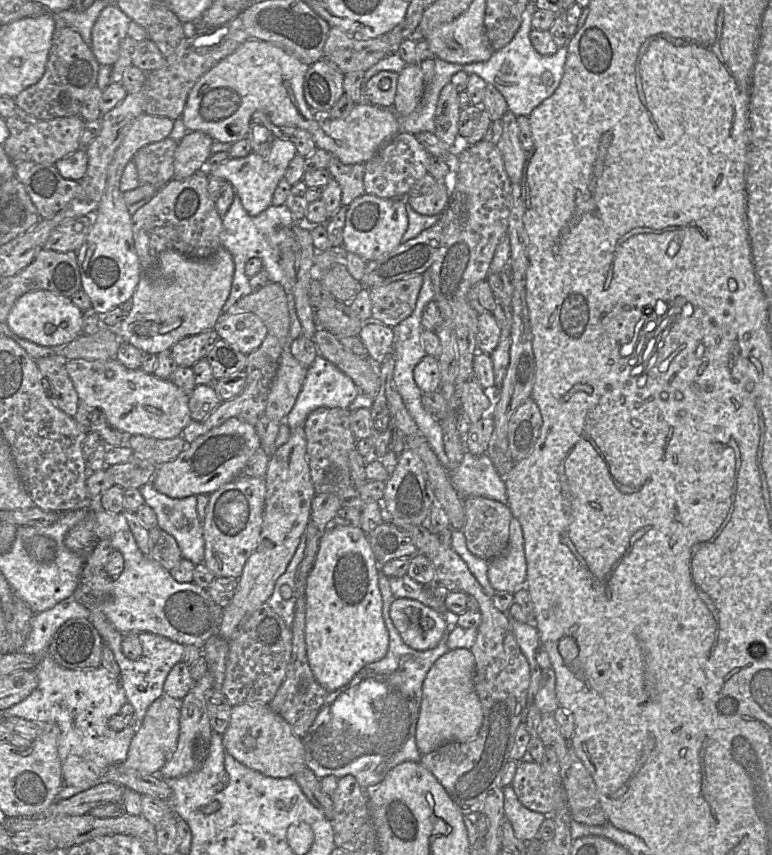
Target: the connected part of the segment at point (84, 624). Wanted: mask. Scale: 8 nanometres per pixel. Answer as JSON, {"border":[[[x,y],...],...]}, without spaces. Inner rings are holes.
{"border":[[[73,618],[53,635],[47,654],[64,668],[96,668],[101,664],[103,646],[102,638],[88,619]]]}

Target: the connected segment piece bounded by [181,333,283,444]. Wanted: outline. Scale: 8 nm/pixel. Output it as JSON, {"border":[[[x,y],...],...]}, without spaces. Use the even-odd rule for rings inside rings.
{"border":[[[268,333],[261,345],[247,355],[247,366],[245,369],[247,380],[243,391],[230,400],[222,401],[204,420],[191,420],[181,433],[186,443],[192,443],[199,436],[223,424],[230,418],[237,418],[255,427],[259,419],[265,414],[268,394],[277,373],[282,351],[283,346],[280,341],[274,335]]]}

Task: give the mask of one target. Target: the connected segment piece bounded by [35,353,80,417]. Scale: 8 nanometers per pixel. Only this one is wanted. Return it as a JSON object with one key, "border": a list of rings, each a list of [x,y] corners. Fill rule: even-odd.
{"border":[[[56,353],[35,361],[49,400],[64,413],[74,417],[78,410],[80,398],[67,373],[67,359],[62,354]]]}

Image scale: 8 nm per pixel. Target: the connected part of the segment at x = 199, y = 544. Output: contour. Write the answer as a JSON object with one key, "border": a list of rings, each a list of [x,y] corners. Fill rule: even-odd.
{"border":[[[151,481],[139,490],[145,503],[156,513],[157,527],[175,538],[182,557],[194,565],[203,563],[205,541],[196,496],[170,498],[158,492]]]}

